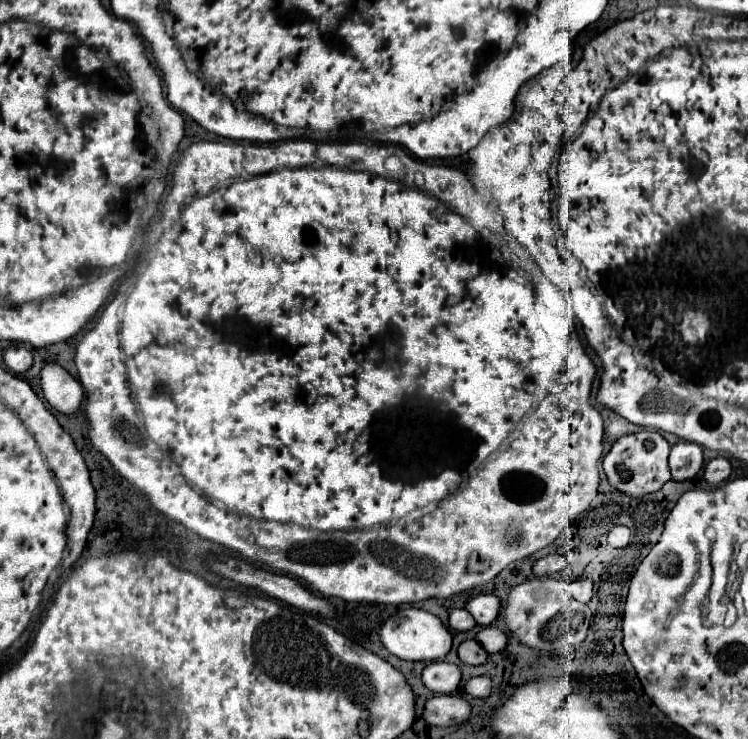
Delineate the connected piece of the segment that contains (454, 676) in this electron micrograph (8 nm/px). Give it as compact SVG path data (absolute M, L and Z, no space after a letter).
M446 661L428 663L422 671L422 683L434 693L454 693L460 687L460 667Z

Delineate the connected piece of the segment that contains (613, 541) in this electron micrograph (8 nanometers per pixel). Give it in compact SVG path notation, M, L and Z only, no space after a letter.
M618 525L614 527L610 533L608 533L608 543L616 549L622 549L630 543L630 529L624 527L624 525Z

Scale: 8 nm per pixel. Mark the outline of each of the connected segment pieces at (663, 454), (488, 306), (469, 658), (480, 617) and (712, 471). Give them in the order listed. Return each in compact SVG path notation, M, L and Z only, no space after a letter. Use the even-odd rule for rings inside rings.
M638 431L632 435L620 437L604 457L602 467L608 483L616 491L628 497L644 497L648 493L660 491L662 485L672 479L670 467L668 467L668 455L670 455L670 443L658 431Z
M287 140L287 141L286 141L286 143L280 143L280 145L258 145L258 143L247 143L247 142L239 142L239 143L238 143L238 142L236 142L236 141L200 141L200 143L194 143L194 145L190 145L190 147L188 147L188 149L186 149L186 151L184 151L184 153L182 153L182 157L180 157L180 159L178 159L178 163L176 163L176 167L174 167L174 177L172 177L172 189L170 189L170 193L168 193L168 197L166 197L166 200L165 200L165 201L164 201L164 202L163 202L163 204L162 204L162 208L161 208L161 210L162 210L162 217L160 217L160 221L158 221L158 225L156 225L156 230L155 230L155 231L154 231L154 232L152 232L152 233L151 233L151 234L150 234L150 233L149 233L149 232L148 232L148 231L147 231L147 235L146 235L146 237L145 237L145 240L144 240L144 236L145 236L145 231L144 231L144 232L143 232L143 233L135 233L135 234L134 234L134 239L132 239L132 247L130 247L130 251L128 251L128 255L126 255L126 256L127 256L127 257L128 257L128 258L129 258L129 260L133 260L133 261L136 261L136 262L135 262L135 265L134 265L134 267L133 267L133 268L131 268L131 269L130 269L130 270L129 270L129 271L128 271L128 272L131 272L131 273L129 273L129 274L126 274L126 275L125 275L125 276L124 276L124 277L123 277L123 278L122 278L122 279L121 279L121 281L120 281L120 282L121 282L121 283L120 283L120 285L119 285L119 288L118 288L118 289L117 289L117 293L116 293L116 295L114 295L114 299L112 299L112 301L110 301L110 303L108 303L108 305L106 305L106 307L104 307L104 311L102 311L102 313L100 313L100 317L98 317L98 321L96 321L96 325L94 325L94 327L92 327L92 329L90 329L90 331L88 331L88 333L86 333L86 335L84 335L84 339L82 339L82 341L80 341L80 345L78 345L78 349L76 349L76 359L74 359L74 361L76 361L76 367L78 367L78 377L80 377L80 383L82 383L82 387L84 387L84 391L86 391L86 395L88 395L88 397L86 397L86 415L88 415L88 421L90 421L90 441L92 441L92 445L94 445L94 447L96 447L96 449L98 449L98 451L100 451L100 453L102 453L102 455L104 455L104 457L106 457L106 459L108 459L108 461L110 461L110 463L112 463L112 465L114 465L114 469L116 469L116 471L118 471L118 473L120 473L120 475L122 475L122 477L124 477L124 479L128 479L128 481L130 481L130 483L132 483L132 485L136 485L136 487L138 487L138 489L140 489L140 491L144 491L144 493L146 493L146 495L148 495L148 499L150 499L150 501L152 501L152 505L154 505L154 507L156 507L156 509L158 509L158 511L162 511L162 513L164 513L164 515L168 515L168 517L170 517L170 519L176 519L176 521L180 521L180 523L182 523L182 525L186 525L186 527L188 527L188 529L192 529L192 531L196 531L196 533L198 533L198 535L200 535L200 536L201 536L201 537L203 537L203 538L205 538L205 539L210 539L210 541L214 541L214 543L218 543L218 544L220 544L220 545L224 545L224 547L228 547L228 549L234 549L234 551L238 551L238 553L242 553L242 555L244 555L244 557L248 557L248 559L252 559L252 561L262 561L262 563L266 563L266 565L270 565L270 567L272 567L272 569L274 569L274 571L280 571L280 573L286 573L286 575L290 575L290 577L296 577L296 579L300 579L300 581L304 581L304 583L306 583L306 585L308 585L308 587L310 587L310 589L312 589L312 591L316 591L316 593L322 593L322 595L324 595L324 597L338 597L338 598L340 598L340 599L342 599L342 601L346 601L346 602L355 602L355 603L369 603L369 604L374 604L374 603L376 603L376 604L391 604L391 605L400 605L400 604L413 604L413 603L418 603L418 601L426 601L426 599L446 599L446 597L452 597L452 595L458 595L458 593L462 593L462 591L468 591L468 589L472 589L472 587L476 587L476 585L482 585L482 583L488 583L488 581L492 581L492 579L494 579L494 577L496 577L496 575L498 575L498 573L500 573L500 571L502 571L502 569L504 569L504 567L508 567L508 565L510 565L510 563L514 563L514 561L520 561L520 559L526 559L526 557L528 557L528 555L532 555L532 553L534 553L534 551L538 551L538 549L542 549L542 547L546 547L546 545L550 545L550 543L552 543L552 541L555 541L555 540L556 540L556 539L557 539L557 538L558 538L558 537L559 537L559 535L560 535L560 533L562 533L562 532L563 532L563 531L564 531L564 530L565 530L565 529L566 529L566 528L567 528L567 527L569 527L569 526L571 526L571 525L572 525L572 522L573 522L573 521L574 521L574 520L575 520L575 519L576 519L576 518L577 518L577 517L578 517L578 516L579 516L579 515L580 515L580 514L581 514L581 513L582 513L582 512L585 512L585 511L586 511L586 510L588 510L588 509L589 509L589 507L590 507L590 501L592 501L592 499L594 499L594 497L596 497L596 493L598 493L598 479L600 479L600 477L598 477L598 459L600 459L600 457L602 457L602 435L604 435L604 427L602 427L602 417L600 417L600 411L598 411L598 409L596 409L596 407L592 407L592 405L590 405L590 389L592 389L592 381L594 381L594 375L596 375L596 367L594 367L594 363L592 363L592 361L590 361L590 357L588 357L588 354L587 354L587 353L586 353L586 351L585 351L585 344L586 344L586 343L587 343L587 341L586 341L586 340L585 340L585 335L584 335L584 329L582 329L582 321L580 321L580 319L578 319L578 317L576 317L576 335L578 335L578 341L576 341L576 339L574 339L574 341L572 341L572 345L570 345L570 349L568 349L568 353L566 353L566 355L558 355L558 353L550 353L550 345L546 345L546 349L544 349L544 345L542 345L542 337L540 337L540 331L538 331L538 329L540 329L540 327L538 327L538 321L536 321L536 319L534 319L534 307L536 307L536 305L534 305L534 295L532 295L532 293L534 293L534 285L544 285L544 287L546 287L546 291L550 291L550 285L556 285L556 287L558 287L558 289L562 289L562 291L564 291L564 293L566 293L566 295L568 295L568 305L570 305L570 307L572 307L572 313L574 313L574 299L572 299L572 295L570 295L570 291L568 291L568 289L566 289L566 287L564 287L564 283L562 283L562 277L552 277L552 279L548 279L548 277L544 277L544 273L543 273L543 277L541 277L541 273L540 273L540 271L542 271L542 269L540 269L540 267L538 267L538 263L536 263L536 261L534 261L534 259L532 259L532 257L530 257L530 253L528 253L528 251L526 251L526 249L524 249L524 247L522 247L522 245L520 245L520 243L518 243L518 241L516 241L516 239L514 239L514 237L512 237L512 235L510 235L510 233L508 233L508 231L506 231L506 229L504 229L504 217L502 217L502 213L500 213L500 209L498 209L498 207L496 207L496 205L500 205L500 203L494 203L494 201L492 201L492 199L488 199L488 197L486 197L486 195L484 195L484 189L478 189L478 191L474 191L474 187L472 187L472 183L470 183L470 177L472 177L472 165L474 165L474 163L472 163L472 153L474 153L474 149L476 149L476 147L475 147L475 148L473 148L473 149L471 149L471 150L470 150L470 151L469 151L469 152L468 152L468 153L467 153L467 154L465 154L465 155L463 155L463 156L458 156L458 157L453 157L453 158L446 158L446 159L435 159L435 161L432 161L432 160L420 160L420 159L417 159L417 160L416 160L416 159L414 159L414 157L410 157L410 153L408 153L408 151L404 151L404 149L402 149L402 147L398 147L398 145L372 145L372 142L356 142L356 141L351 141L351 142L350 142L350 143L326 143L326 142L320 142L320 143L318 143L318 142L317 142L317 141L311 141L311 140L296 140L296 141L294 141L294 140ZM489 246L490 246L490 247L495 247L495 248L497 248L497 249L501 249L501 248L502 248L502 249L504 249L504 248L508 248L508 247L509 247L509 248L510 248L510 247L511 247L511 249L512 249L512 250L514 250L514 254L515 254L515 255L514 255L514 257L506 257L506 258L508 258L508 261L516 261L516 265L515 265L515 267L517 267L517 268L519 268L519 267L520 267L520 269L522 269L522 270L524 270L524 271L539 271L539 272L537 272L537 275L535 275L535 276L533 276L533 278L532 278L532 282L533 282L533 283L534 283L534 285L532 285L532 283L530 283L530 281L528 281L528 279L526 279L526 277L522 277L522 275L526 275L526 273L524 273L524 271L518 271L518 273L520 273L520 275L518 275L518 273L516 273L516 271L514 271L514 269L512 269L512 267L510 267L510 265L500 265L500 269L498 269L498 259L496 259L496 255L498 255L498 253L496 253L496 251L488 251L488 249L489 249ZM404 409L408 409L408 411L410 411L410 413L412 413L412 415L406 415L406 413L404 413ZM378 465L406 465L406 469L414 469L414 473L422 473L422 469L470 469L470 465L480 465L480 469L476 469L476 471L472 471L472 473L470 473L470 475L464 475L464 477L462 477L462 479L461 479L461 483L460 483L460 479L450 479L450 481L428 481L428 480L435 480L435 477L428 477L428 479L424 479L424 481L420 481L420 483L416 483L416 485L406 485L406 483L404 483L404 481L402 481L402 483L400 483L400 481L388 481L388 479L384 479L384 477L382 477L382 471L380 471L380 467L378 467ZM430 501L440 501L440 503L438 503L438 507L436 507L436 509L434 509L434 510L431 510L431 511L432 511L432 512L430 512L430 511L429 511L429 510L427 510L427 509L425 509L425 505L428 505L428 503L430 503Z
M464 641L458 647L458 657L466 665L484 665L488 661L488 653L478 645L478 641Z
M482 593L466 603L466 611L470 611L478 625L492 625L500 613L500 599L494 593Z
M716 457L704 467L704 481L710 485L720 485L722 481L728 479L732 467L726 457Z

